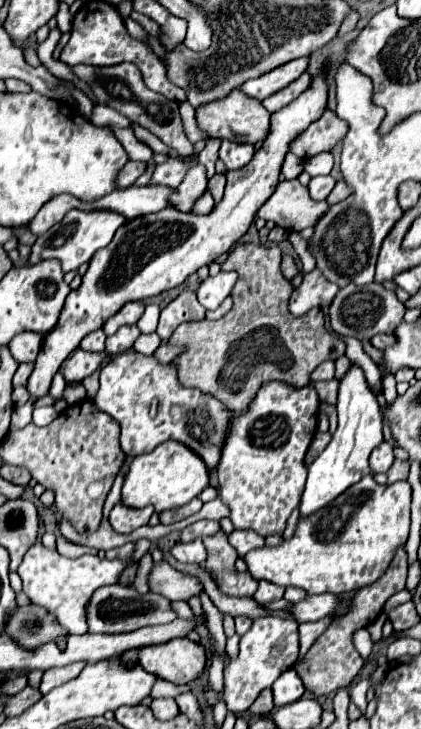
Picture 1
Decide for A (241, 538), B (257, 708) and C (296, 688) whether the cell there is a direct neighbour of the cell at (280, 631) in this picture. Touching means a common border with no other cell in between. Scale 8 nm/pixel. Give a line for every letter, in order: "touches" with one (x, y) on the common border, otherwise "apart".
A: apart
B: touches (258, 695)
C: touches (281, 673)

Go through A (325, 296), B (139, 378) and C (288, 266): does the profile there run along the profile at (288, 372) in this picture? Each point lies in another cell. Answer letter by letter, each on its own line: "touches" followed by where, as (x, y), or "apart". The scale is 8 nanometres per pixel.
A: touches (300, 315)
B: touches (197, 388)
C: touches (281, 270)

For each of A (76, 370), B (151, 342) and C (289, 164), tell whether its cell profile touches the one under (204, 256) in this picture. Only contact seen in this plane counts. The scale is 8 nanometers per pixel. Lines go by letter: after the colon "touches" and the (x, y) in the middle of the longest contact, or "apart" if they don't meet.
A: touches (67, 357)
B: apart
C: touches (283, 161)

